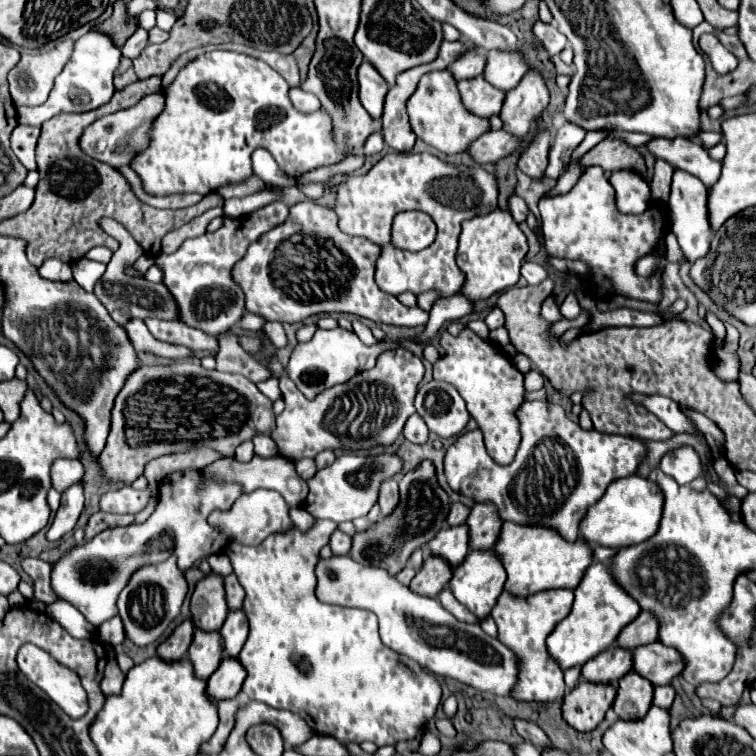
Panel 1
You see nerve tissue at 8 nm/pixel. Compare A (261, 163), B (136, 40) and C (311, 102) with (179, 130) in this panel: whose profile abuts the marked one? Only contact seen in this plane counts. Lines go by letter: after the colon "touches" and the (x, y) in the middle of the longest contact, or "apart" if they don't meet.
A: touches (273, 159)
B: apart
C: touches (297, 109)

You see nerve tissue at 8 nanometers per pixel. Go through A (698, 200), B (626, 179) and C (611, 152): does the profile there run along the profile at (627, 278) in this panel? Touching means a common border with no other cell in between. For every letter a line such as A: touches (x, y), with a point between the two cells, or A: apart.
A: touches (668, 215)
B: touches (616, 203)
C: touches (598, 165)

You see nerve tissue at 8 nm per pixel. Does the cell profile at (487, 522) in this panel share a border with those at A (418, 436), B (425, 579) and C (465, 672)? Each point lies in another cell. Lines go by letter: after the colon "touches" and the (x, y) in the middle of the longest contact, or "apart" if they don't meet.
A: apart
B: apart
C: apart

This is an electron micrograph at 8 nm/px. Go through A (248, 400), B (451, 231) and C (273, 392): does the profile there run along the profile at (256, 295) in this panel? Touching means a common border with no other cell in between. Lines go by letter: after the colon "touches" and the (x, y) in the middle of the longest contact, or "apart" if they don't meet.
A: apart
B: touches (371, 241)
C: apart

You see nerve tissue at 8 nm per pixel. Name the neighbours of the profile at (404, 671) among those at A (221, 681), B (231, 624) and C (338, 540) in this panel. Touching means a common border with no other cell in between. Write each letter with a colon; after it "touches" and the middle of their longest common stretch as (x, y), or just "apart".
A: touches (245, 673)
B: touches (248, 631)
C: touches (330, 535)

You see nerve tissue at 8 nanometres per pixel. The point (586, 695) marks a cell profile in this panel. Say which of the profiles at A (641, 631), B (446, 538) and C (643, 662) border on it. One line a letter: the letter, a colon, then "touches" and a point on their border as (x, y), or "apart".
A: apart
B: apart
C: apart

